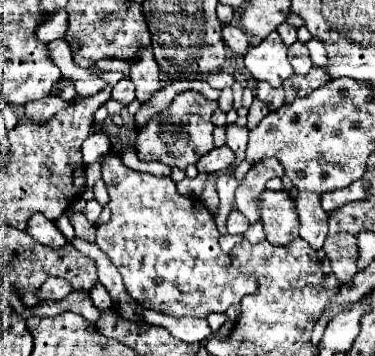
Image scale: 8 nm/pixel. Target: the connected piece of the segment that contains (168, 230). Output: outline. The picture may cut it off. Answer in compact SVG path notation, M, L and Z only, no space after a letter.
M105 155L103 181L109 189L111 219L97 227L97 245L105 251L119 273L123 275L125 289L129 295L147 309L161 311L171 317L205 317L211 311L225 313L227 307L237 305L245 295L257 289L257 281L243 275L233 267L231 257L219 247L219 231L213 215L201 203L201 199L189 199L177 193L171 177L157 177L129 169L119 155Z

